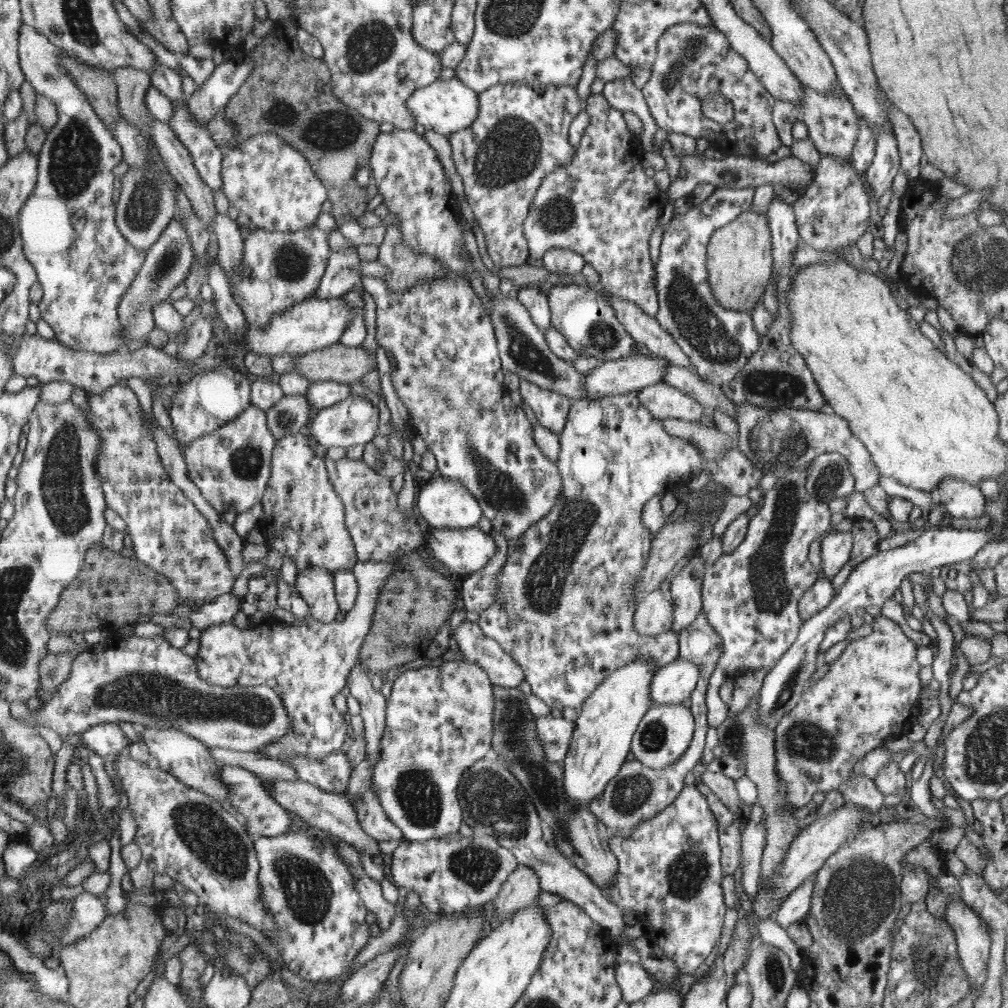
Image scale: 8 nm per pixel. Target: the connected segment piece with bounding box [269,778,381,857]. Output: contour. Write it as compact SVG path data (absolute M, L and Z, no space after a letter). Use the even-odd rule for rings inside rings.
M300 778L294 781L272 779L272 782L274 782L274 785L270 789L269 796L275 799L282 807L285 807L287 811L300 816L306 824L310 824L310 826L314 826L318 830L330 832L334 836L340 836L346 844L352 844L359 854L370 854L371 857L381 854L378 849L378 841L370 837L358 824L356 809L346 799L346 795L326 792Z

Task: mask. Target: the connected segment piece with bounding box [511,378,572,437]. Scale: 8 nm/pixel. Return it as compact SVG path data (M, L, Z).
M511 379L512 385L519 389L523 400L527 402L535 413L536 419L547 430L558 437L565 430L565 424L572 400L557 392L540 388L527 380Z

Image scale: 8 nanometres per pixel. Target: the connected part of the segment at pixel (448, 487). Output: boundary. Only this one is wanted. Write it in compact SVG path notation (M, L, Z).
M434 475L430 482L420 490L416 500L416 508L420 516L428 522L430 527L437 529L451 528L464 529L478 525L484 514L475 496L459 481L449 480L441 475Z

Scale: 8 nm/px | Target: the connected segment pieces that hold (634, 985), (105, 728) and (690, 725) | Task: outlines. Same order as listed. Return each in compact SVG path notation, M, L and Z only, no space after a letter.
M627 963L618 966L617 984L624 991L624 1000L629 1005L641 1001L658 986L639 963Z
M102 723L86 729L80 736L80 744L100 756L126 750L128 738L118 723Z
M680 704L657 705L642 717L633 736L632 752L629 757L656 770L670 768L690 746L694 730L695 720L688 708Z

